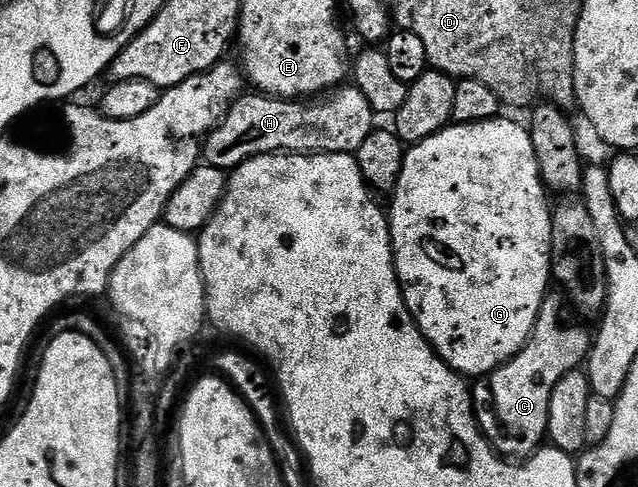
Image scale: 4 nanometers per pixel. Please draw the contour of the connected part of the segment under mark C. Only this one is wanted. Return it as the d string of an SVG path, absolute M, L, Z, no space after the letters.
M553 301L543 303L530 340L484 381L473 384L474 420L491 447L503 457L529 457L543 446L552 389L568 372L579 370L590 354L591 332L586 332L570 316L571 308L566 307L557 307Z

